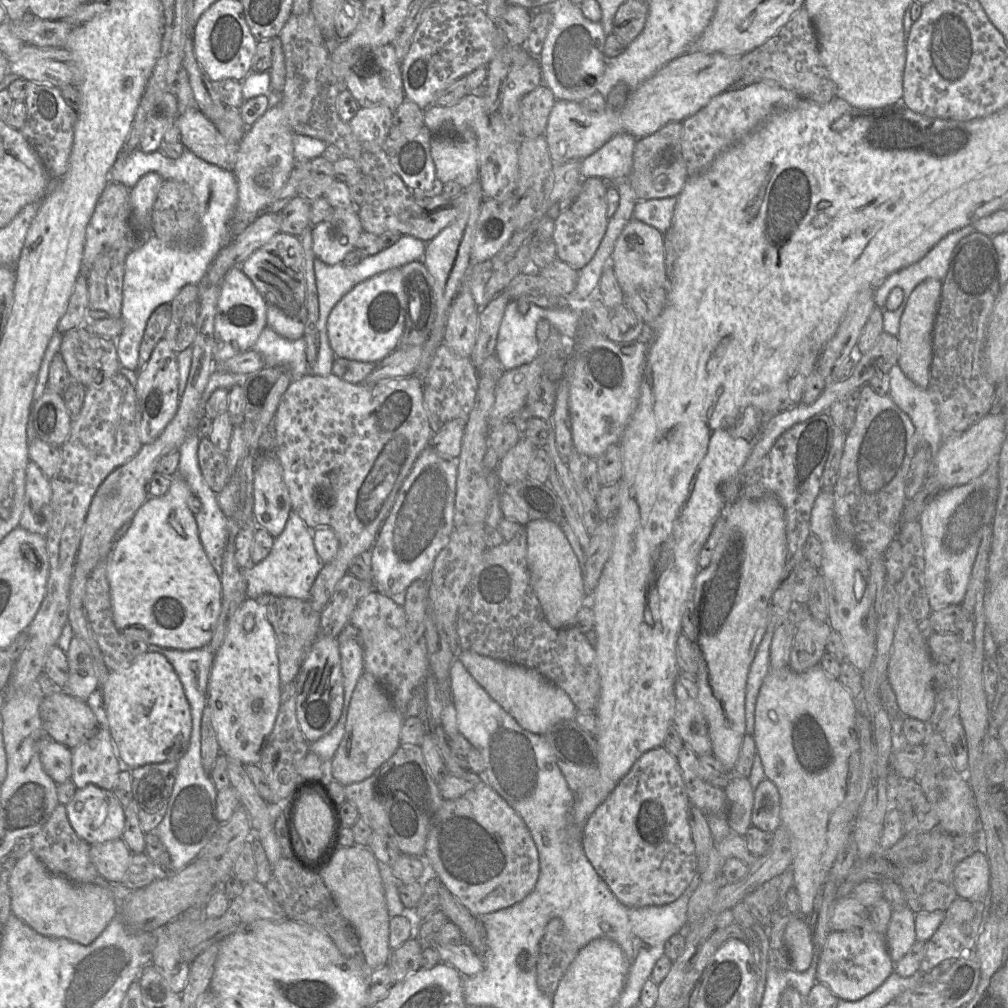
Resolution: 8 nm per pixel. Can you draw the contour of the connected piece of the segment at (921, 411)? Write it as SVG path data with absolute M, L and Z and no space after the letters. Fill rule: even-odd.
M894 365L888 375L888 395L912 420L918 447L928 445L933 452L938 452L943 439L936 404L929 390L918 387L904 374L899 365Z

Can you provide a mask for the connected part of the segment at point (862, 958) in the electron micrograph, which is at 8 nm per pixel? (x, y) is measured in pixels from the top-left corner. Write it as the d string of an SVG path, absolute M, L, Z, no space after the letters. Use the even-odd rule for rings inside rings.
M870 919L857 927L844 931L831 931L820 951L816 969L816 981L826 985L839 1000L856 1001L878 988L894 971L885 942Z

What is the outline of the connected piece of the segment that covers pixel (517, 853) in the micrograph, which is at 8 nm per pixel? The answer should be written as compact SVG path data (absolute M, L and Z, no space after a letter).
M485 780L461 797L444 799L430 822L425 856L440 883L476 917L519 903L533 890L539 876L539 854L530 830Z

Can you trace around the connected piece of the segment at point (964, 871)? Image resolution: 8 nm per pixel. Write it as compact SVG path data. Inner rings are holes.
M977 851L956 865L954 887L958 898L987 901L990 866L985 853Z

